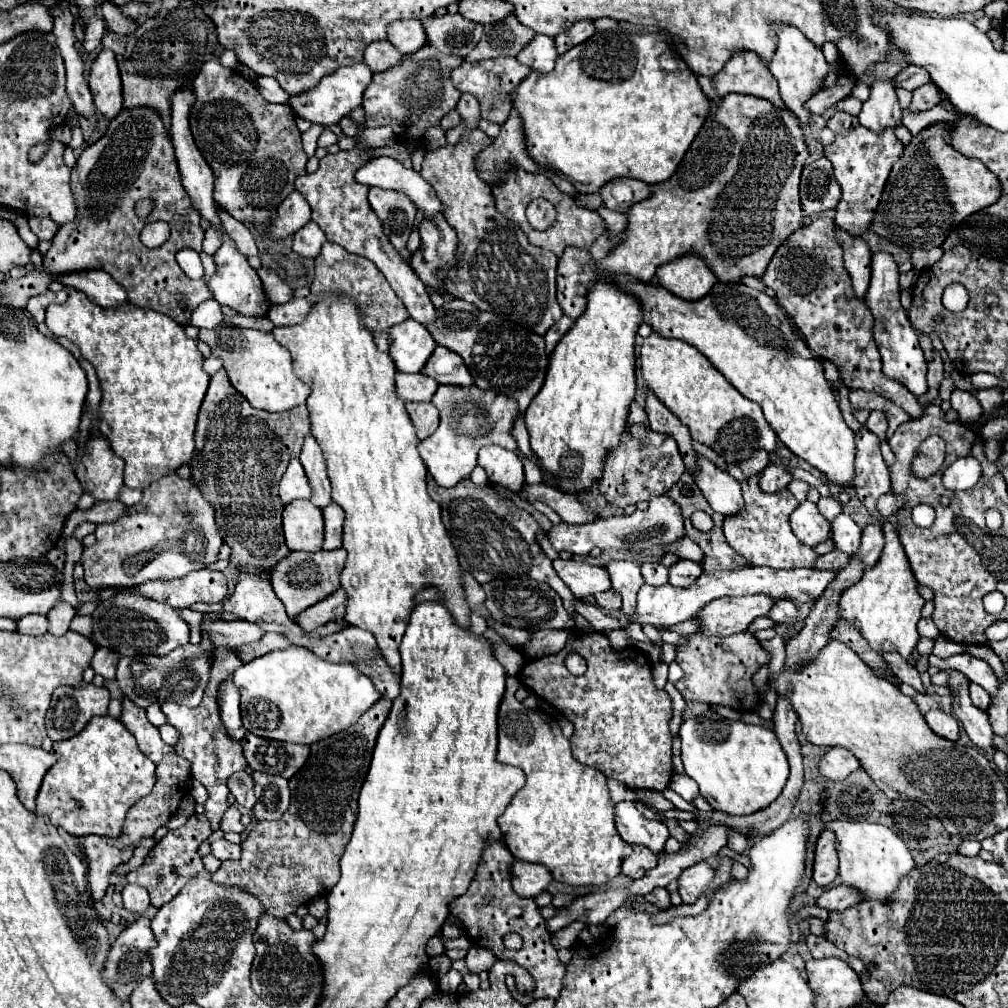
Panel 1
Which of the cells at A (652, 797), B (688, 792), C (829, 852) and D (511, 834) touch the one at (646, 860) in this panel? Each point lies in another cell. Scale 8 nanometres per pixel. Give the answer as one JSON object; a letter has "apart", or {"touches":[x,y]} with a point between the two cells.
{"A":"apart","B":"apart","C":"apart","D":{"touches":[623,858]}}

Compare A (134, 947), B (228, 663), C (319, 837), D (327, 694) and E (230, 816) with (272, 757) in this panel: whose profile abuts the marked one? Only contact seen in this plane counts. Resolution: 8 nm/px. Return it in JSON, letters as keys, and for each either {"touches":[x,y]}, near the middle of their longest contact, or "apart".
{"A":"apart","B":{"touches":[243,752]},"C":{"touches":[302,765]},"D":{"touches":[277,740]},"E":"apart"}

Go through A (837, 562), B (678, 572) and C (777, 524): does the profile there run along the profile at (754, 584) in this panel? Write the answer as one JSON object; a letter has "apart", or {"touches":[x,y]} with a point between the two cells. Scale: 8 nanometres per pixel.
{"A":{"touches":[825,570]},"B":{"touches":[684,586]},"C":{"touches":[782,569]}}

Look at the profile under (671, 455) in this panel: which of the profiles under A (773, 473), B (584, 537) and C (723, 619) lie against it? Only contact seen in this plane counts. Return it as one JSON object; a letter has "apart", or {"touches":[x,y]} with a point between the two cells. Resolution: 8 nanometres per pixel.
{"A":"apart","B":{"touches":[657,496]},"C":"apart"}

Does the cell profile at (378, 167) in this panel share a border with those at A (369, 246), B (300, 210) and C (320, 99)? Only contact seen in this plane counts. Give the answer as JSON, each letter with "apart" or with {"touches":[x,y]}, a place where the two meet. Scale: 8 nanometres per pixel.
{"A":{"touches":[357,180]},"B":"apart","C":"apart"}

